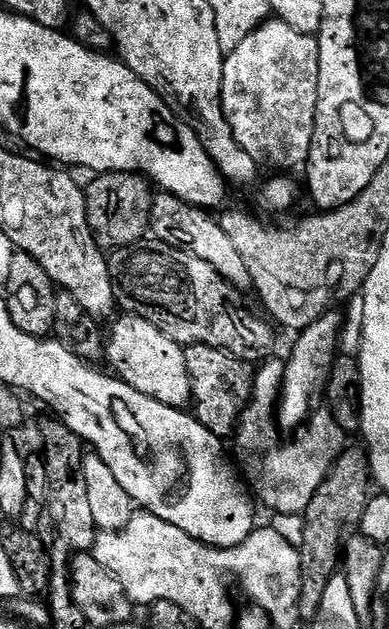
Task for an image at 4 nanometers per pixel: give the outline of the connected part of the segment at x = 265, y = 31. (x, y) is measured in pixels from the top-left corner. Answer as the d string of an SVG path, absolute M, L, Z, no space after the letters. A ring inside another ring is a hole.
M268 20L255 29L253 36L248 36L242 44L237 48L233 48L233 52L226 55L223 59L223 111L225 112L225 120L229 124L229 128L233 128L233 136L237 140L237 144L241 144L241 148L245 152L249 152L249 156L253 156L253 160L262 164L264 167L276 166L276 168L279 169L276 171L279 172L295 172L291 170L297 169L298 166L299 169L306 167L307 157L309 156L311 145L313 144L318 99L319 40L316 35L297 32L297 28L293 28L289 24L285 24L278 20Z

